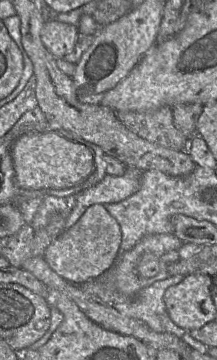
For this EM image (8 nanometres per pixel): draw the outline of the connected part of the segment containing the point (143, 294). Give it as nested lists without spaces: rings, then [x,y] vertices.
[[[182,275],[170,276],[139,290],[134,296],[125,296],[97,278],[79,284],[86,293],[95,295],[121,314],[143,321],[155,332],[166,332],[160,315],[168,313],[164,302],[165,291],[184,279]]]

